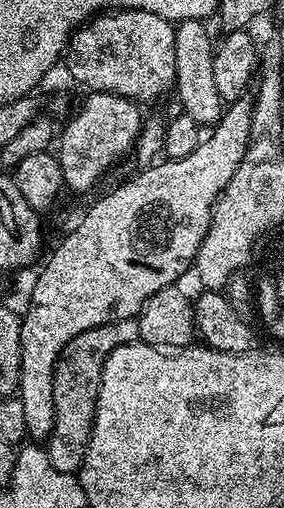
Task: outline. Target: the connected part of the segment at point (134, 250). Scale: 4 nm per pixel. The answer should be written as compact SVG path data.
M243 96L235 102L229 103L222 111L220 121L214 123L212 129L199 142L196 152L192 152L189 156L183 158L171 158L169 160L159 161L157 164L147 165L142 168L135 178L127 180L123 186L116 187L112 192L104 195L100 200L96 201L90 210L83 216L82 220L72 229L55 248L52 256L41 270L30 294L26 312L21 317L20 330L20 346L21 346L21 370L18 373L18 385L16 394L21 400L24 413L24 424L27 437L34 442L47 441L52 433L54 422L56 420L54 408L54 378L57 370L58 358L65 347L78 334L86 332L94 327L109 324L110 322L128 320L129 318L137 319L138 313L142 311L142 306L152 296L156 296L156 292L160 292L160 288L165 286L173 286L179 281L185 270L189 271L194 264L194 257L198 254L200 244L204 240L204 236L210 227L210 221L214 215L214 206L218 202L218 198L222 195L222 189L228 184L228 180L232 180L232 176L236 176L236 172L247 161L248 154L246 149L250 146L250 138L252 139L252 112L254 111L254 103L249 97Z

